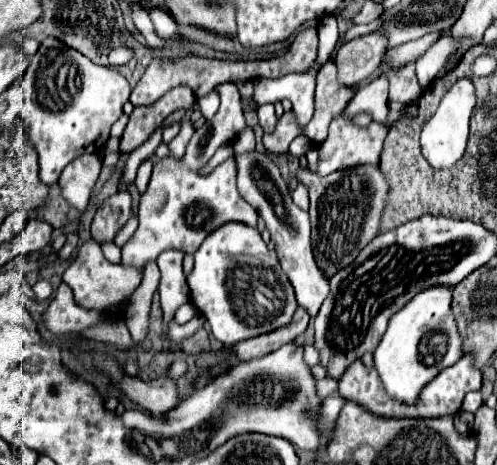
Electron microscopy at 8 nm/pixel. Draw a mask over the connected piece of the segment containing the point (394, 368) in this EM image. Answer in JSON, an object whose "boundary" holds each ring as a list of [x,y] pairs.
{"boundary":[[[430,287],[418,293],[390,319],[388,329],[374,351],[374,367],[390,399],[400,403],[416,403],[422,389],[442,369],[454,365],[462,357],[460,345],[462,339],[450,311],[450,289]]]}

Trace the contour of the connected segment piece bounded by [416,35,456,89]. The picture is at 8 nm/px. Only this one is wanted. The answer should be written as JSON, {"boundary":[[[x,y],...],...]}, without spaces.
{"boundary":[[[444,35],[442,39],[438,39],[438,43],[434,43],[418,61],[416,61],[416,77],[418,83],[422,85],[422,89],[426,89],[432,79],[436,77],[436,71],[444,65],[446,57],[450,55],[450,51],[456,47],[456,41],[448,35]]]}

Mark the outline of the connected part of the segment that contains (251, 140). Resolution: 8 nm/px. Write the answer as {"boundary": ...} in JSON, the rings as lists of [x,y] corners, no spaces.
{"boundary":[[[246,127],[234,141],[234,153],[242,154],[254,150],[256,146],[255,135],[250,127]]]}

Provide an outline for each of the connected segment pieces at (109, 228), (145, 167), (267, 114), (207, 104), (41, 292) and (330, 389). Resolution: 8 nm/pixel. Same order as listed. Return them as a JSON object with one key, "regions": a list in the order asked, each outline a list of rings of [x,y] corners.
{"regions":[[[[120,189],[114,195],[110,195],[96,211],[92,221],[92,239],[94,241],[106,241],[114,239],[116,231],[128,221],[132,209],[132,195],[128,189]]],[[[152,159],[142,161],[142,163],[140,163],[140,167],[138,167],[138,173],[136,173],[136,187],[138,187],[138,191],[140,191],[140,193],[144,193],[144,191],[146,191],[146,185],[148,185],[150,175],[152,175],[152,167],[154,167]]],[[[272,103],[258,105],[256,113],[258,113],[258,119],[260,119],[260,125],[262,125],[264,133],[272,133],[272,131],[274,131],[274,127],[276,127],[276,113],[274,113],[274,105],[272,105]]],[[[210,91],[208,95],[200,97],[196,103],[198,103],[198,109],[202,111],[202,115],[204,115],[206,119],[210,119],[210,117],[218,111],[218,105],[220,105],[220,95],[218,95],[216,91]]],[[[40,279],[38,283],[34,283],[34,287],[32,287],[32,291],[34,291],[34,295],[36,295],[36,299],[48,299],[48,297],[52,295],[52,285],[50,285],[48,281],[44,281],[44,279]]],[[[324,378],[316,381],[316,392],[319,398],[326,398],[328,395],[336,392],[338,389],[338,382],[334,379]]]]}

